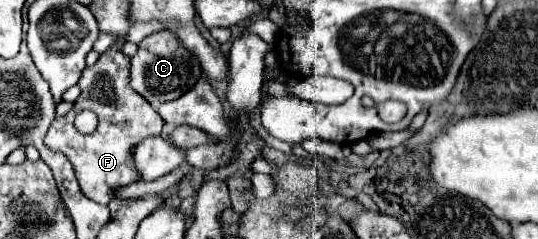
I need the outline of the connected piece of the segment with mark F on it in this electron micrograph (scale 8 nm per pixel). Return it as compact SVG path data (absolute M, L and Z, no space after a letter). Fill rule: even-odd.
M117 41L99 57L95 65L85 67L77 83L81 87L81 95L75 103L75 109L69 111L65 117L55 117L55 123L51 123L45 137L45 145L51 151L61 151L71 161L83 193L101 205L109 205L109 201L115 199L113 193L117 187L139 181L139 171L133 159L135 143L139 143L139 139L157 137L163 129L163 119L159 117L159 113L129 87L131 63L129 57L119 51L121 43L123 41ZM81 109L91 109L99 117L99 127L91 135L81 135L73 127L73 119Z

